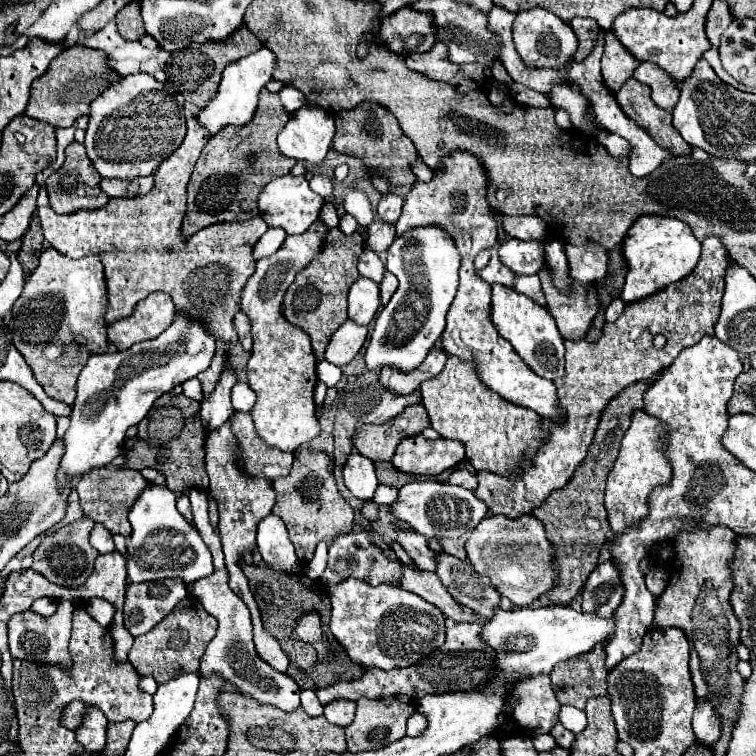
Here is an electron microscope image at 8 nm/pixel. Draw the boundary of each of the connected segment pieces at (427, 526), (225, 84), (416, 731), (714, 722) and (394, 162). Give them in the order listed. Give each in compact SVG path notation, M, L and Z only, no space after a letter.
M423 480L423 482L409 482L399 490L399 500L391 506L393 514L399 520L405 520L415 532L427 538L459 538L465 534L467 526L473 530L479 520L483 520L489 512L487 504L479 500L471 490L461 486L451 486L447 482Z
M263 46L261 50L229 64L223 70L223 78L219 84L219 90L215 94L215 98L199 112L199 122L211 132L215 134L217 130L225 128L227 124L235 124L235 126L243 126L253 118L253 112L257 108L257 98L261 88L273 78L273 70L277 68L277 56Z
M415 711L415 714L407 720L407 736L417 737L421 736L425 729L427 728L427 719L424 715Z
M697 700L695 714L693 714L693 732L697 736L697 742L703 746L713 746L719 742L723 730L723 718L713 706L713 702Z
M361 102L353 110L335 114L335 124L337 124L337 132L333 138L335 150L337 150L337 146L345 146L339 152L361 158L365 166L381 168L389 176L389 180L393 180L393 186L403 186L403 184L413 186L417 182L413 168L411 168L413 162L417 162L417 158L419 158L417 150L415 150L413 142L401 132L395 116L389 114L383 106L373 104L373 102Z

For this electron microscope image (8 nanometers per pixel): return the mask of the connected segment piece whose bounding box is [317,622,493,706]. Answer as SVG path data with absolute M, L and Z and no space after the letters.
M463 622L453 628L447 628L447 640L441 648L437 648L435 654L421 660L419 666L407 666L407 668L393 668L389 672L371 668L363 674L363 678L353 682L335 682L331 686L319 688L317 698L325 706L331 700L347 698L347 700L359 700L361 696L367 698L381 698L381 696L397 696L405 694L413 700L419 700L425 694L441 694L441 692L457 692L457 690L469 690L477 688L487 680L493 672L493 650L485 648L479 640L481 624L475 622Z

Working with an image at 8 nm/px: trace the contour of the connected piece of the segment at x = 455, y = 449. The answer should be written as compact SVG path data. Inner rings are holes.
M425 436L405 438L391 460L391 464L409 474L417 476L437 476L447 468L457 466L465 458L465 446L457 440L437 438L427 440Z

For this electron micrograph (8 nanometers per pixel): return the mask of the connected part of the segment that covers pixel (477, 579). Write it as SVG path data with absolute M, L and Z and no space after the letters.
M437 552L435 562L435 574L461 606L471 608L483 618L493 614L493 608L499 606L499 592L491 586L489 578L479 576L469 562L461 562L447 552Z

